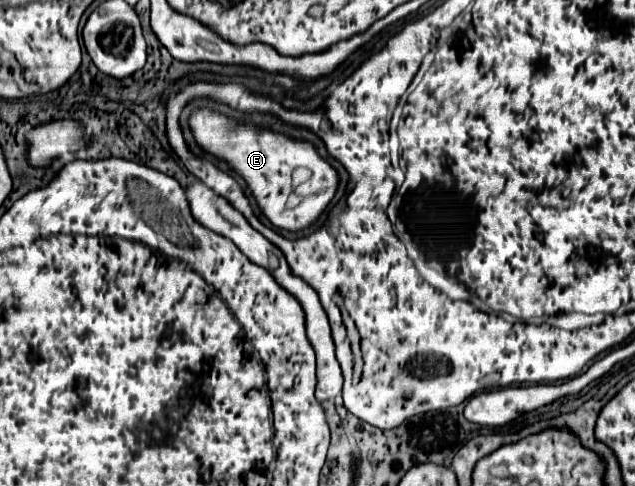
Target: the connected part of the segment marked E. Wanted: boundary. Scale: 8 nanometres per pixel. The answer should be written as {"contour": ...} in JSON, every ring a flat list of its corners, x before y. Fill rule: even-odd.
{"contour":[[209,109,195,111,189,121,197,143,207,153,227,161,247,181,261,211,275,227,285,231,305,229,325,211,325,207,333,199,339,177,335,169,319,157,311,143,295,141,253,125,243,125],[297,169,309,171,309,177,299,185,293,181,293,173]]}

